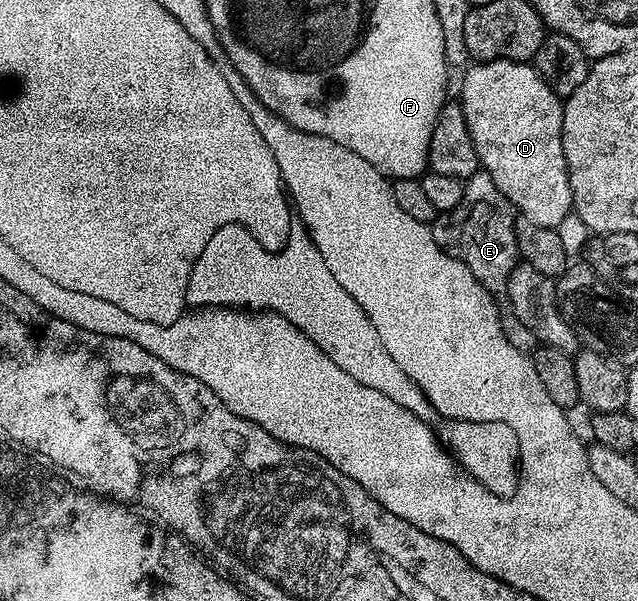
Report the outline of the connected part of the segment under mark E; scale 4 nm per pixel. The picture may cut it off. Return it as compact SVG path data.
M484 170L477 171L470 180L464 181L464 185L463 202L459 202L455 210L442 212L432 221L433 237L444 252L451 254L451 258L467 266L470 276L479 278L498 308L508 309L507 282L519 263L515 238L518 213L503 190L499 190L499 186L491 182Z

